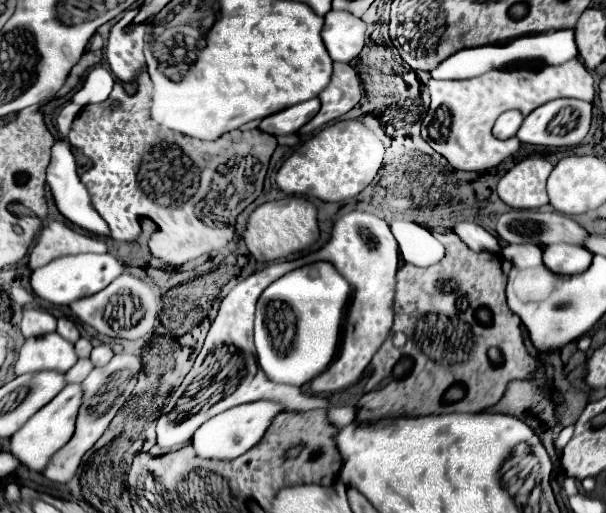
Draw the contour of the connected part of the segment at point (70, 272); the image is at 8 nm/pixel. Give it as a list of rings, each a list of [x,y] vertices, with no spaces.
[[[96,253],[68,255],[68,257],[58,257],[58,259],[50,261],[48,265],[32,271],[30,285],[38,297],[42,297],[54,305],[70,305],[76,299],[90,297],[90,295],[98,293],[112,279],[116,279],[116,275],[122,275],[122,273],[124,273],[124,265],[116,257],[112,257],[110,253],[104,253],[104,255],[96,255]]]

